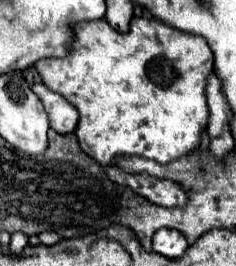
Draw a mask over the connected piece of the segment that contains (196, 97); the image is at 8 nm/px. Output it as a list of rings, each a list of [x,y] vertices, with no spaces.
[[[105,18],[95,22],[81,22],[75,28],[75,42],[71,56],[67,58],[47,58],[35,64],[37,72],[43,78],[43,84],[65,96],[73,106],[79,110],[79,124],[77,124],[77,138],[81,150],[95,158],[107,176],[121,184],[129,186],[133,192],[145,196],[153,204],[165,208],[181,208],[187,204],[185,190],[181,184],[173,180],[151,178],[149,174],[127,174],[115,166],[117,156],[141,156],[149,160],[157,160],[161,164],[169,164],[189,152],[197,150],[201,144],[201,136],[209,122],[209,106],[207,106],[207,80],[213,72],[213,52],[203,36],[185,34],[177,28],[171,28],[155,18],[133,18],[131,28],[127,34],[115,32],[109,28]]]

